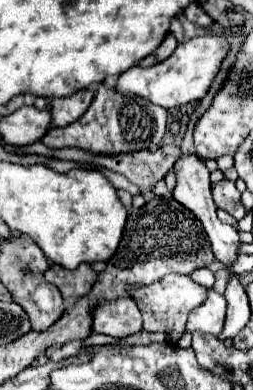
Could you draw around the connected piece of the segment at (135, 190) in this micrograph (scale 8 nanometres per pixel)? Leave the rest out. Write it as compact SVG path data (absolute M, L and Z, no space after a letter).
M101 167L99 171L101 171L101 173L105 173L105 177L113 183L113 187L115 187L115 189L127 189L131 195L141 195L139 187L135 187L129 179L123 179L123 175L117 175L117 173L113 173L113 171L105 171L103 167Z

